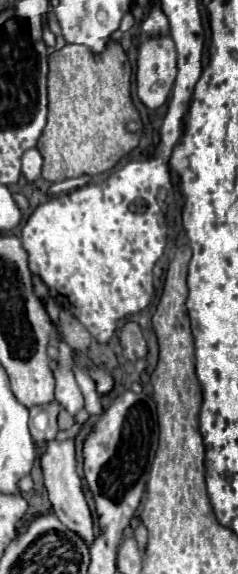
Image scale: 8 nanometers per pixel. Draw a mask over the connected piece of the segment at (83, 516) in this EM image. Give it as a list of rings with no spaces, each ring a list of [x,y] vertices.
[[[68,438],[64,442],[58,442],[58,440],[48,442],[46,454],[40,456],[40,464],[42,464],[42,470],[44,470],[44,484],[46,484],[46,490],[48,490],[48,498],[52,502],[52,508],[54,508],[58,520],[68,530],[74,530],[88,546],[92,546],[92,542],[96,540],[96,536],[94,536],[94,522],[92,522],[92,514],[90,514],[88,502],[84,498],[84,492],[82,492],[80,476],[76,474],[74,439]]]

